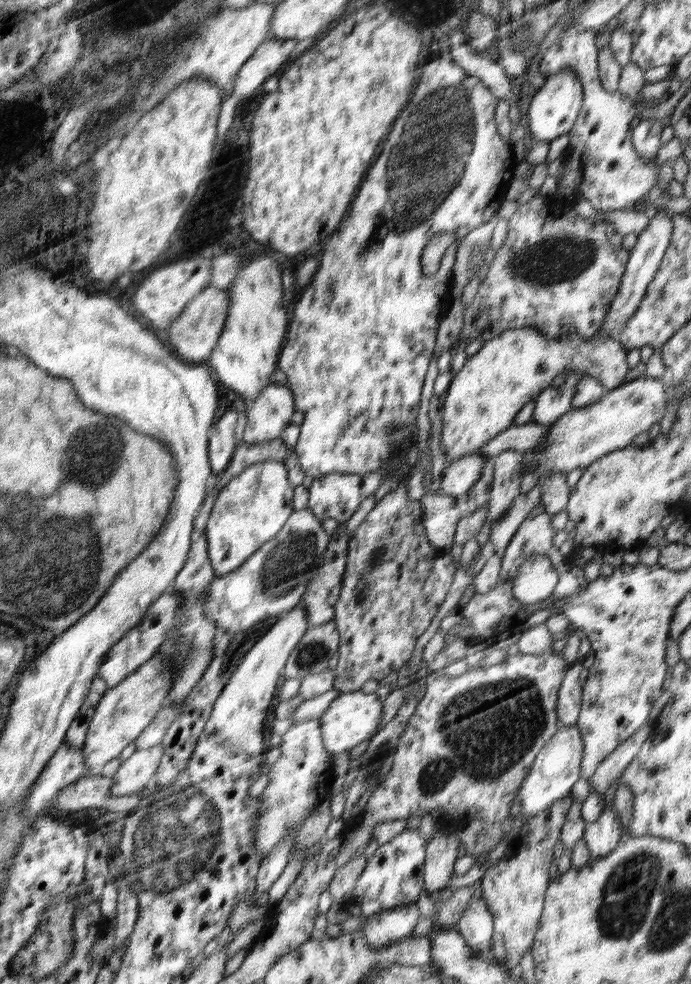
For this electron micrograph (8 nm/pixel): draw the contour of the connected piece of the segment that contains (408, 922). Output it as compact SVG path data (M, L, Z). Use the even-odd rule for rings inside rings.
M417 902L408 903L370 915L362 930L369 947L382 948L410 936L419 918L421 914Z

